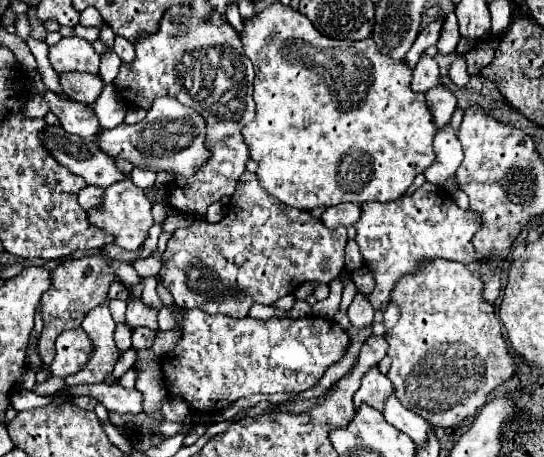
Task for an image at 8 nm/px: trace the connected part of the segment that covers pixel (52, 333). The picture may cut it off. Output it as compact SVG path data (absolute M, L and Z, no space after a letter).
M96 256L64 262L64 264L56 266L50 274L52 274L52 284L42 294L42 300L40 300L40 304L42 304L40 314L44 320L44 330L38 340L38 354L46 366L50 366L56 356L56 348L54 348L56 336L66 328L78 328L82 318L88 314L88 310L102 304L102 300L106 300L106 296L108 296L110 284L114 280L118 280L118 276L108 266L108 262L104 258L96 258Z

